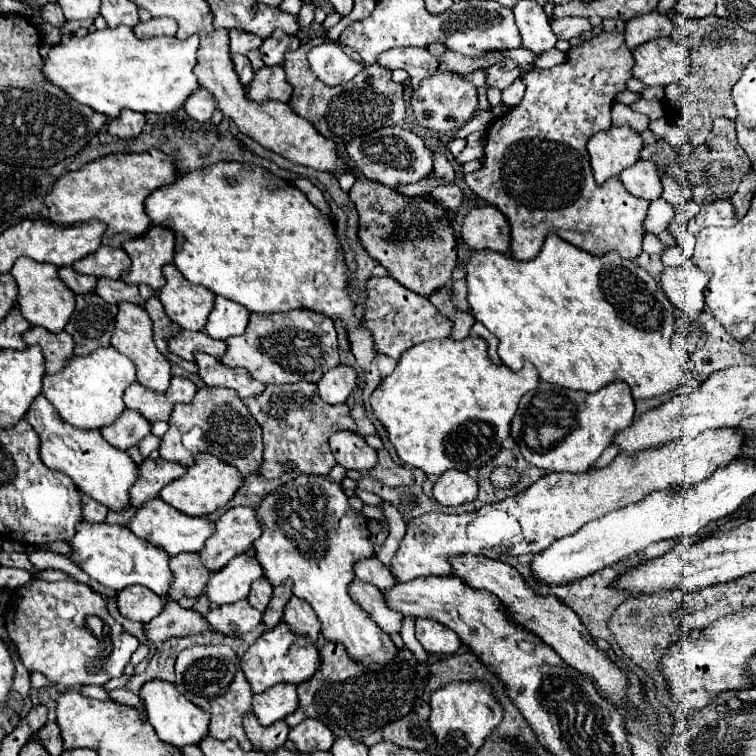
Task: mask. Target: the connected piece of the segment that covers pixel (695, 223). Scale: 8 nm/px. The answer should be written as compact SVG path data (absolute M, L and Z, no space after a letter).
M729 200L725 202L711 202L711 204L703 204L699 214L695 214L689 222L687 228L691 234L701 232L707 226L733 226L735 224L735 216L733 216L733 206Z

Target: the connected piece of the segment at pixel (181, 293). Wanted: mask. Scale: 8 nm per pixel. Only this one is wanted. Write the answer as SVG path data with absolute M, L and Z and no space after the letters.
M173 264L163 266L163 276L167 284L159 290L159 300L165 314L185 330L203 330L215 294L209 288L189 284Z

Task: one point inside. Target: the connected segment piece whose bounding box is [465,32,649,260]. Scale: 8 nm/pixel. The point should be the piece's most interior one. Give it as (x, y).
(536, 170)

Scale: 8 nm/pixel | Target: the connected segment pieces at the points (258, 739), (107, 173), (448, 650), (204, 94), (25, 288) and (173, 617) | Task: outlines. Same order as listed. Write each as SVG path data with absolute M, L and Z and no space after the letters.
M249 712L243 718L243 728L245 728L247 738L251 740L253 748L263 750L263 752L277 750L279 746L283 746L283 742L287 740L287 734L289 734L289 726L285 724L285 720L277 720L277 724L271 724L271 726L261 726L253 712Z
M147 150L143 154L121 154L121 152L115 152L115 154L107 154L105 158L97 158L93 162L87 162L83 168L79 170L73 170L73 172L65 172L61 174L53 188L51 188L51 194L45 196L45 208L49 210L47 218L51 222L57 222L57 224L77 224L77 222L89 222L91 218L97 218L101 220L107 230L103 234L103 244L105 246L121 246L125 240L131 240L131 238L137 238L137 236L143 236L145 230L149 230L151 226L151 220L149 216L145 214L145 198L159 186L165 186L165 184L171 184L175 180L175 164L173 160L161 152L161 150Z
M417 618L415 620L415 630L417 630L415 636L421 642L421 646L425 648L425 652L429 652L433 656L441 656L441 654L451 656L461 646L461 640L455 636L455 632L441 626L435 620Z
M199 86L197 92L193 92L193 96L189 96L189 100L185 100L183 108L193 120L207 122L211 118L211 114L215 112L215 102L213 102L213 96L209 96L209 92Z
M17 258L11 268L11 276L17 282L17 308L33 326L43 326L49 332L63 332L65 324L69 322L71 312L75 310L75 294L61 284L57 276L57 266L53 264L39 264L29 258Z
M167 602L165 610L155 616L151 622L143 624L143 634L149 640L149 658L153 656L155 648L171 636L187 636L199 634L203 630L211 630L207 620L199 616L195 610L185 610L177 602Z

